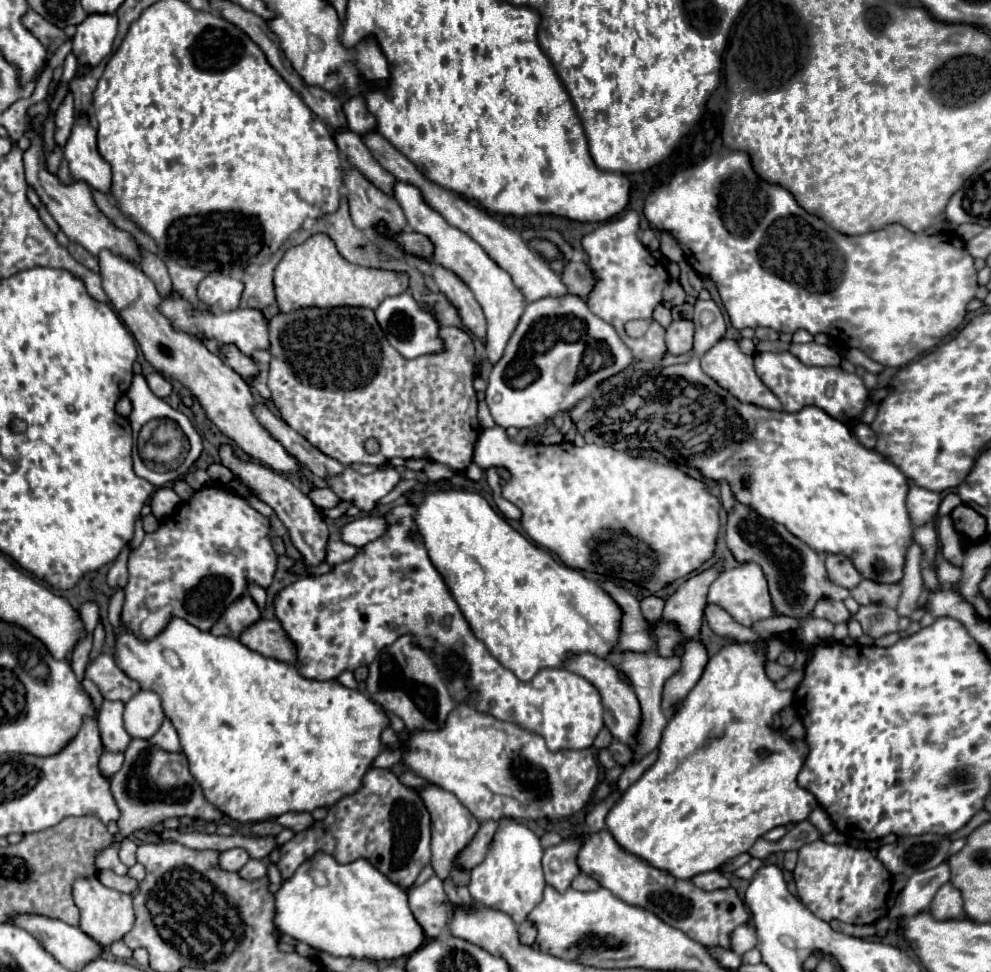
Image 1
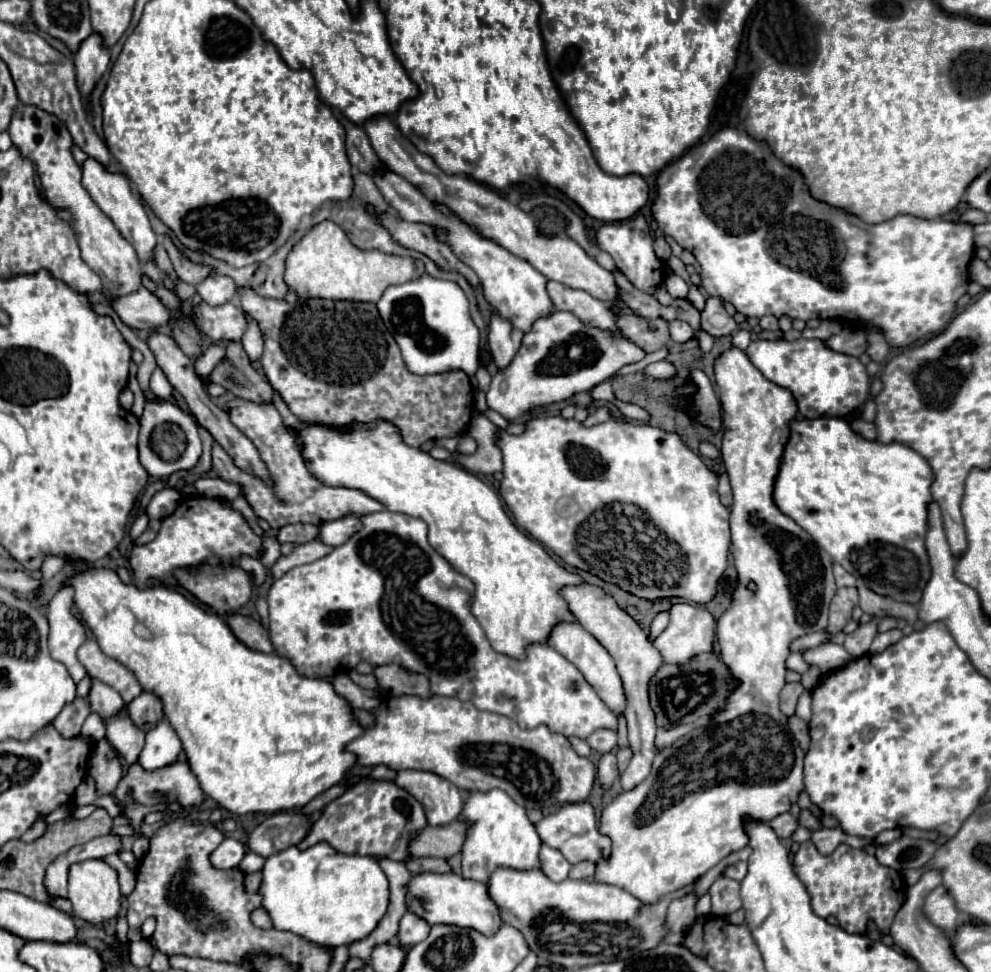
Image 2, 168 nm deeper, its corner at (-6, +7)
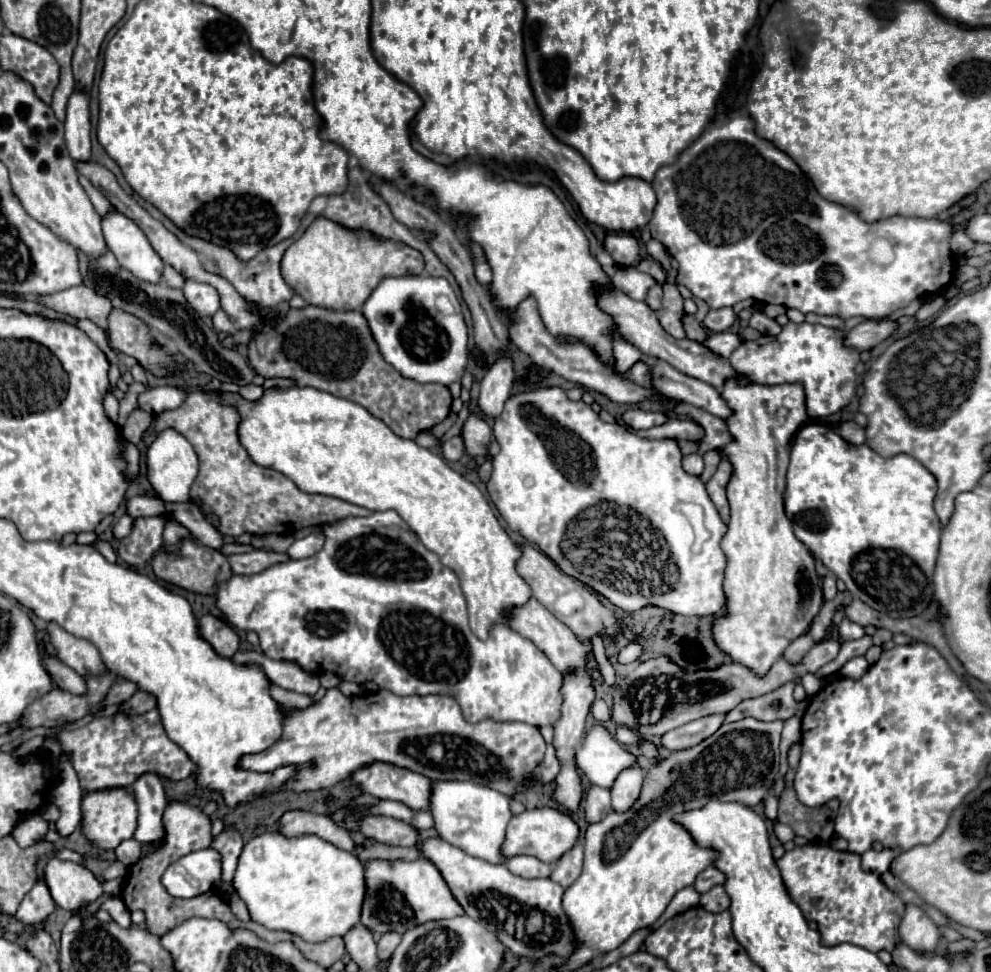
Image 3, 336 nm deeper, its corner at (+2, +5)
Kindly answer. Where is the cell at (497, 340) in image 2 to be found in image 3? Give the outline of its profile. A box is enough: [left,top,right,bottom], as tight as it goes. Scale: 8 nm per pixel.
[478,355,514,417]

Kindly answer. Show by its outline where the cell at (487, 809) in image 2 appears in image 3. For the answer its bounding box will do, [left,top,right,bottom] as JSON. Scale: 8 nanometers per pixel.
[430,781,512,863]

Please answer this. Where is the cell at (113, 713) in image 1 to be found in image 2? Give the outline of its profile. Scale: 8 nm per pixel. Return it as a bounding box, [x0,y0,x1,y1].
[88,679,124,717]

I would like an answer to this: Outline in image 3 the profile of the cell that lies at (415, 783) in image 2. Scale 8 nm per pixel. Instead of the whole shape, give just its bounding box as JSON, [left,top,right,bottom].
[352,763,432,811]

